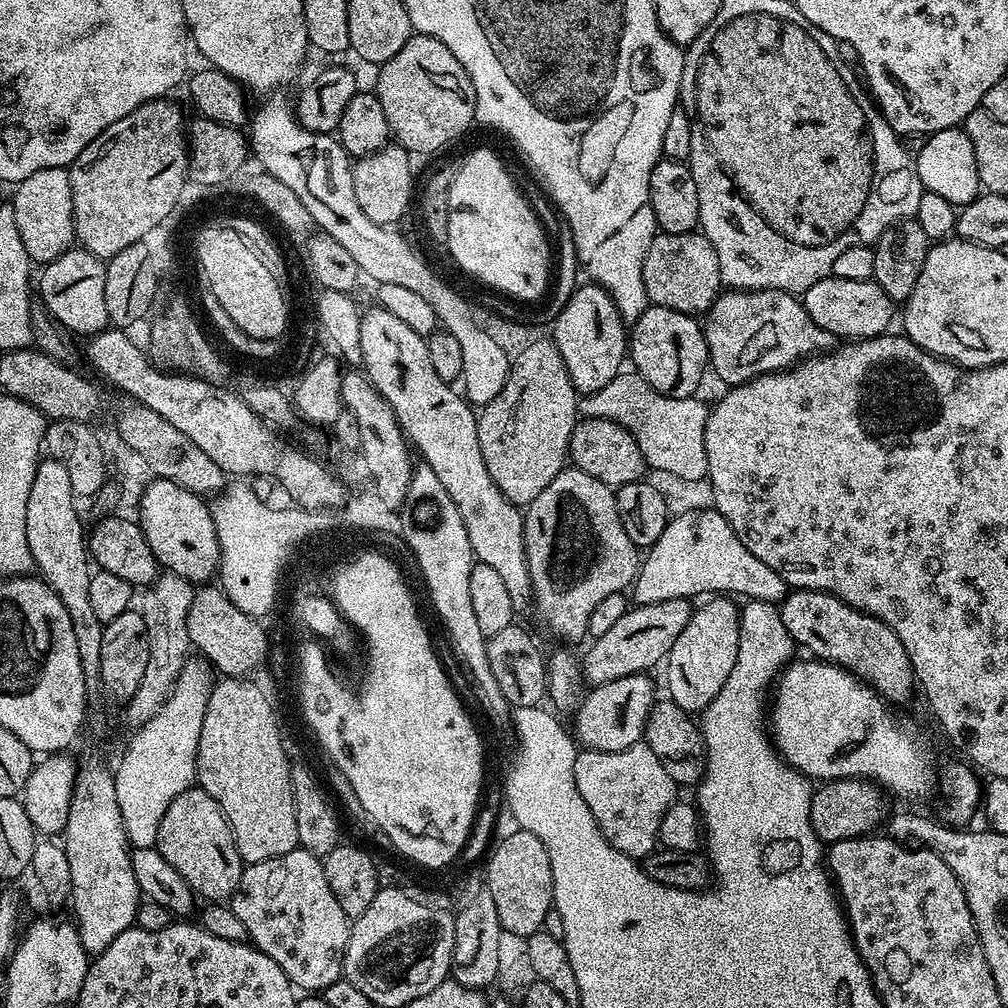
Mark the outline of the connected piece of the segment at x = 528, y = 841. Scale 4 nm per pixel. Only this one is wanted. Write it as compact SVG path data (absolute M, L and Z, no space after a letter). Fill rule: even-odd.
M521 830L495 845L488 860L486 879L494 906L498 909L498 922L505 933L527 938L541 931L548 912L553 911L550 854L534 834Z

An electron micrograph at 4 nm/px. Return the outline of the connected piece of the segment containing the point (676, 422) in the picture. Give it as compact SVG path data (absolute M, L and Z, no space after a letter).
M621 370L598 391L585 395L580 402L586 418L608 419L625 428L642 452L649 469L666 472L680 480L703 481L707 477L705 422L709 409L697 397L670 398L642 383L640 373Z

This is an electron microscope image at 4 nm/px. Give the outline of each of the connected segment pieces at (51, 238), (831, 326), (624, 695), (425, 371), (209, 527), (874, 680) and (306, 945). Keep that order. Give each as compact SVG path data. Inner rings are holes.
M47 167L17 183L12 209L18 223L18 232L26 252L36 264L45 264L68 251L75 241L72 187L67 169Z
M834 275L814 282L814 286L810 286L802 294L802 303L806 314L810 314L815 324L822 326L822 330L830 330L830 334L848 342L868 340L871 336L887 333L894 308L894 301L874 279L853 282Z
M641 674L595 685L592 693L589 696L587 693L575 709L575 739L593 752L617 752L641 743L648 715L658 696L652 689L652 678L651 675Z
M373 306L361 315L360 322L362 368L368 381L390 402L409 445L418 456L420 451L419 459L434 470L438 482L442 482L446 494L450 494L454 506L458 506L473 557L491 566L502 577L506 590L510 590L513 613L526 611L533 598L524 545L524 517L521 509L498 490L490 478L490 470L486 470L482 446L478 446L477 413L473 405L457 389L455 392L449 381L438 378L430 363L427 339L406 326L402 318L390 314L390 310Z
M153 478L141 494L138 523L150 542L157 565L200 586L217 575L220 566L218 534L214 530L212 509L199 495L172 481Z
M809 588L789 591L778 605L778 614L797 645L808 651L805 653L853 672L859 680L884 697L889 705L904 704L911 698L912 688L914 692L917 682L912 673L910 654L906 654L902 638L898 638L886 622L842 602L833 592Z
M298 846L273 860L247 865L230 906L246 926L248 940L274 958L297 989L308 988L304 990L316 994L341 980L350 917L338 906L338 898L326 882L321 857Z

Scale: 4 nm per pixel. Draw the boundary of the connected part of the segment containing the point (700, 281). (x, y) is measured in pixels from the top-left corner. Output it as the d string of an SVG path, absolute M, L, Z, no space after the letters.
M699 231L686 234L660 232L646 250L646 262L642 262L642 282L646 286L649 305L678 310L687 316L699 317L707 313L722 291L722 269L714 246Z

